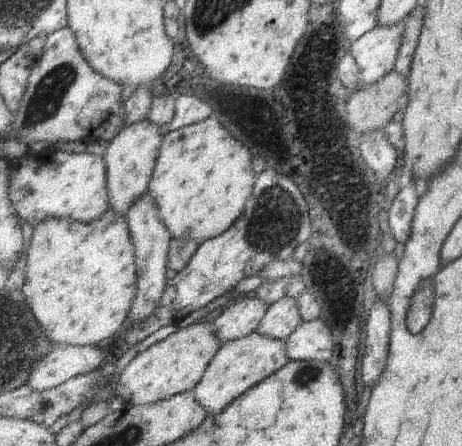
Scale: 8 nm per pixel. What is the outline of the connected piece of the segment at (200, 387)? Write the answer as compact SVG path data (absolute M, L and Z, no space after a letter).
M255 331L249 336L223 344L216 358L209 364L201 382L194 388L196 399L206 408L209 416L222 413L234 400L256 387L291 361L286 341L265 336Z

